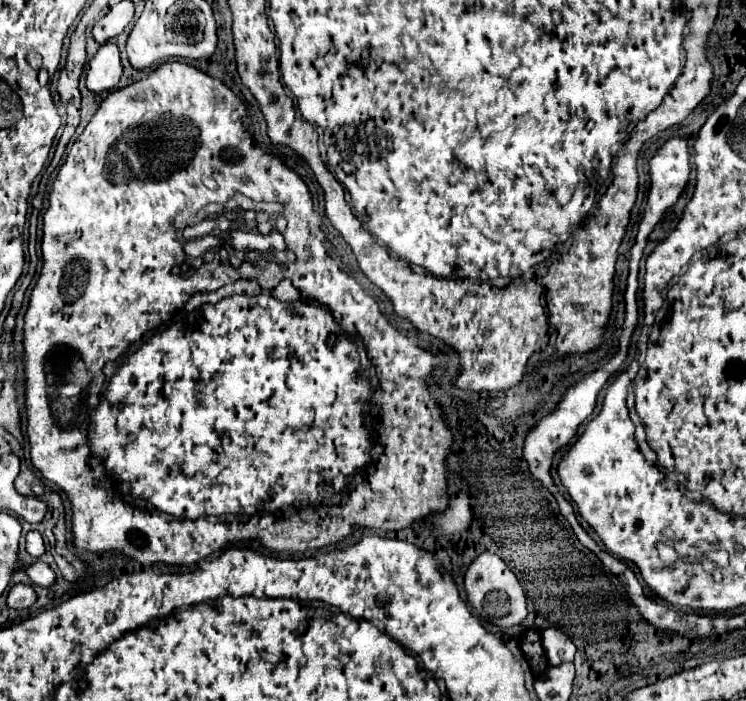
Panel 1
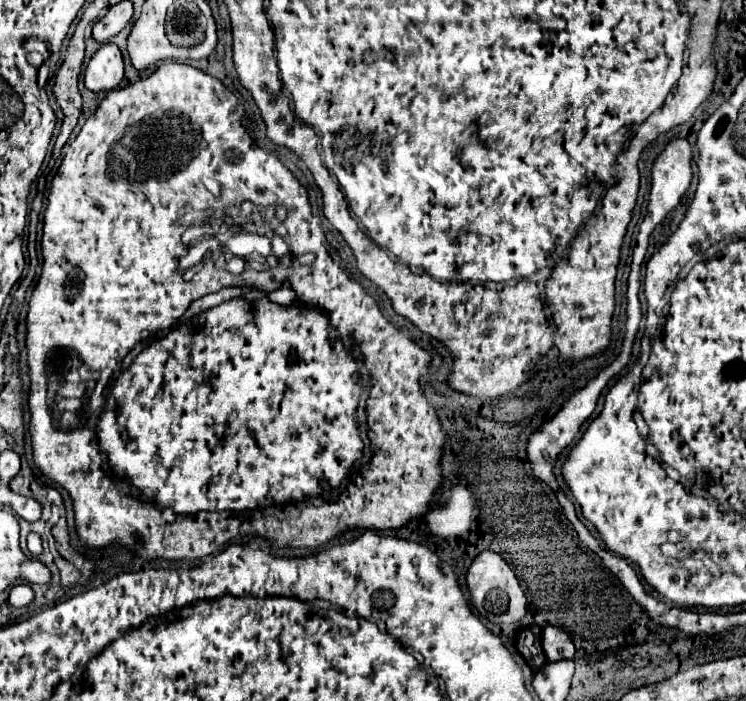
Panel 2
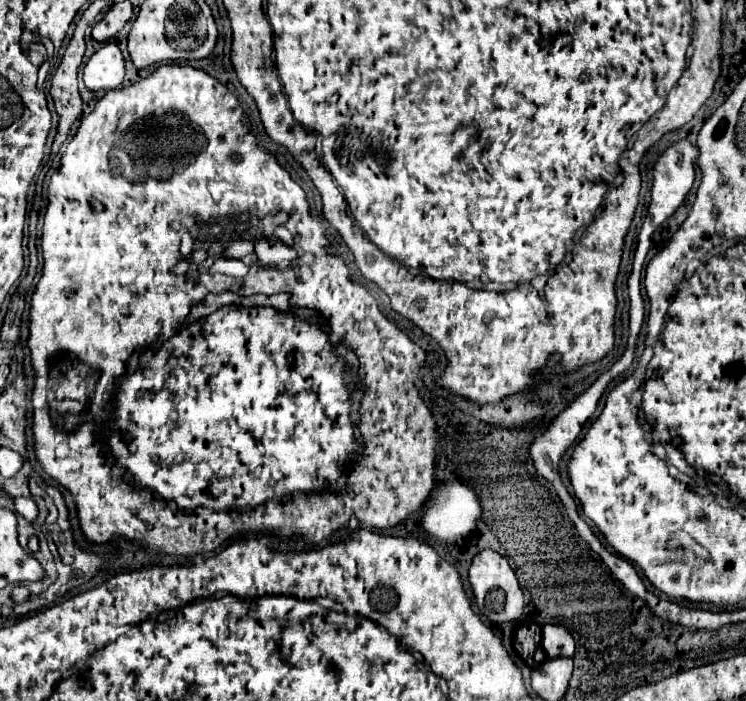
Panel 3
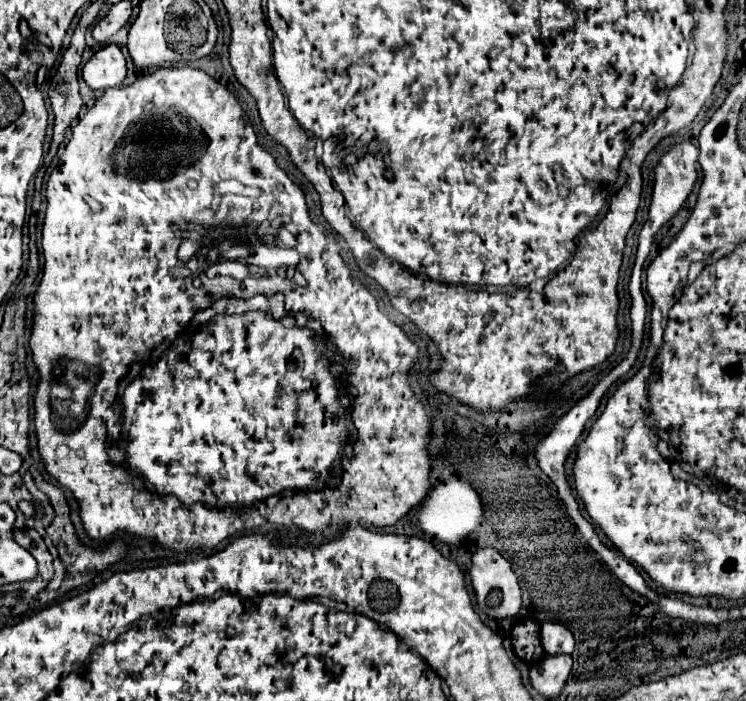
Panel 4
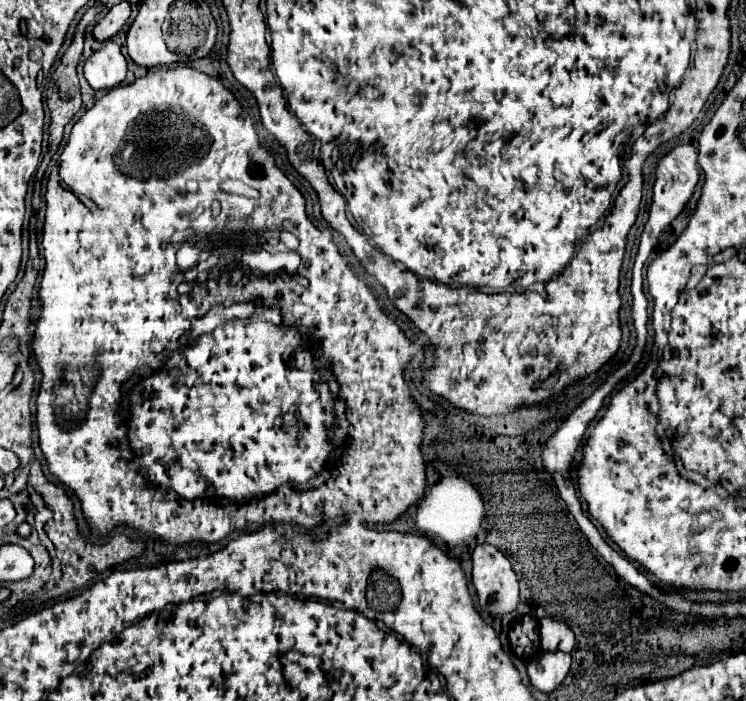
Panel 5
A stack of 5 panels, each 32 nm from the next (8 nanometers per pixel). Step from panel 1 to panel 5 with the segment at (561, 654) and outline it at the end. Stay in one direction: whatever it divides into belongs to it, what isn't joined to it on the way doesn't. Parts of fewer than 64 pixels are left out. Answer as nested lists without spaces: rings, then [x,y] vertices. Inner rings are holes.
[[[546,616],[540,620],[540,644],[544,650],[572,652],[574,632],[568,628],[566,622],[560,622],[560,620]]]

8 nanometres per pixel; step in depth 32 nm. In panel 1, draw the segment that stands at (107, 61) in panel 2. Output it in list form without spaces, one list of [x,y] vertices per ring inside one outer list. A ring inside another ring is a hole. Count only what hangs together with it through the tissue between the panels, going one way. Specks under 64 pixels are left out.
[[[106,42],[100,46],[96,56],[88,64],[86,72],[86,88],[92,92],[106,92],[118,86],[122,76],[122,60],[118,46]]]

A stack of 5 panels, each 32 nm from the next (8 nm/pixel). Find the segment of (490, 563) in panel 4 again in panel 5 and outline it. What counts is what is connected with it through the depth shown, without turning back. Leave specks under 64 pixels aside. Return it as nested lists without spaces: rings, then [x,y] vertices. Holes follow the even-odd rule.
[[[478,544],[474,548],[472,562],[474,562],[472,582],[474,582],[474,588],[478,592],[480,606],[484,610],[488,610],[490,614],[514,612],[518,602],[520,602],[520,598],[518,598],[518,578],[516,578],[516,572],[512,570],[510,560],[496,546],[492,546],[492,544]]]

